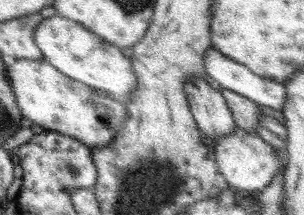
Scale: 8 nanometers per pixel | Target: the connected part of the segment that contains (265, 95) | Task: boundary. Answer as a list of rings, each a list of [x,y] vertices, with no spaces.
[[[210,47],[203,55],[202,66],[206,74],[220,84],[256,104],[283,110],[286,92],[282,83],[262,78],[218,50]]]

